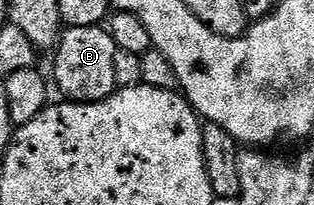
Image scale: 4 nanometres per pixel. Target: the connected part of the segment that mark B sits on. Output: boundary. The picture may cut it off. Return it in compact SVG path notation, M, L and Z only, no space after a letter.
M104 25L71 26L62 33L53 58L53 78L59 89L65 93L64 97L70 102L101 102L117 93L119 87L115 80L115 52L118 50L116 40L112 38Z

